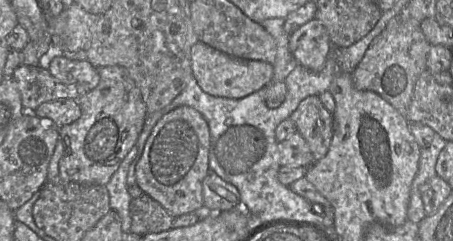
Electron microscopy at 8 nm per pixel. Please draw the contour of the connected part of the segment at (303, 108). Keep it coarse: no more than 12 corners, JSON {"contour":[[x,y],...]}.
{"contour":[[319,96],[303,99],[290,119],[314,161],[331,144],[334,118]]}

